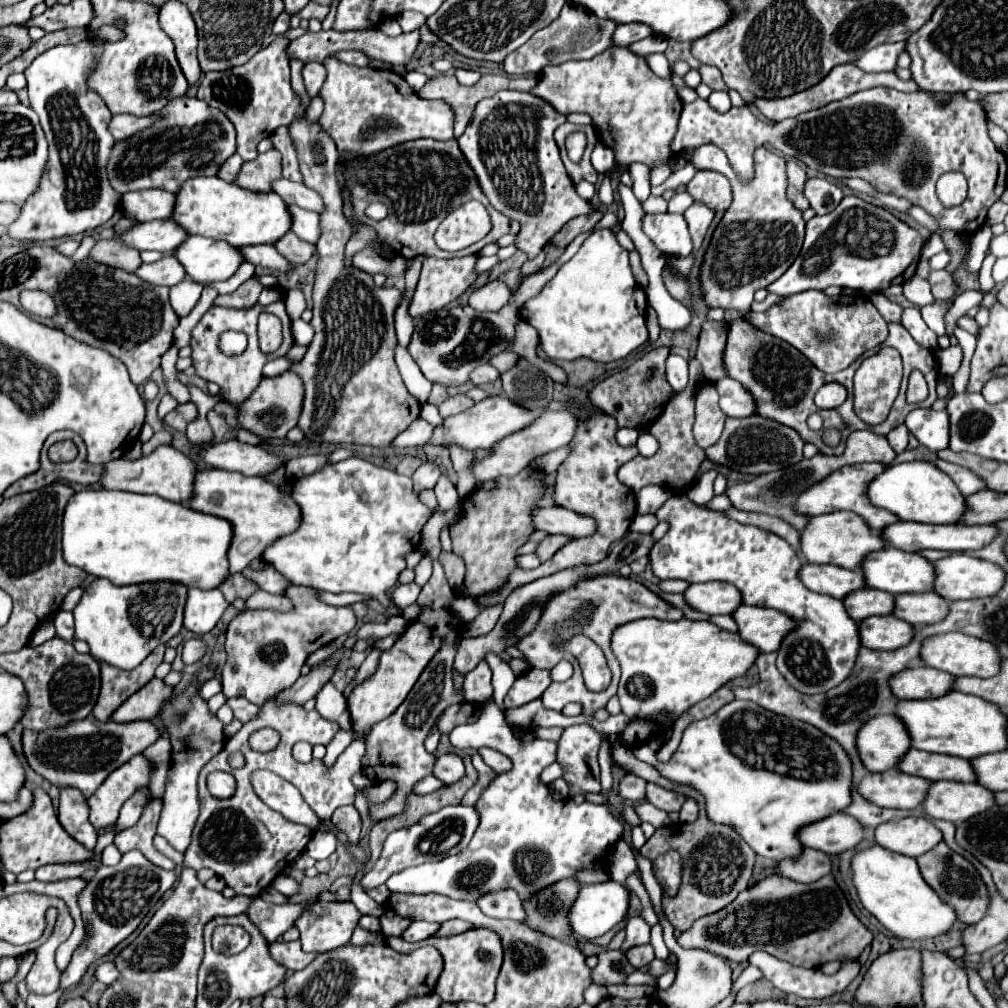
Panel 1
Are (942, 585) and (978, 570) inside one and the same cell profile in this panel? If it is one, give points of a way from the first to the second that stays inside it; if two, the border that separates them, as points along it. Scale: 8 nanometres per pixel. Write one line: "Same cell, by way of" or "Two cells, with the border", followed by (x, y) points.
Same cell, by way of (956, 576)

